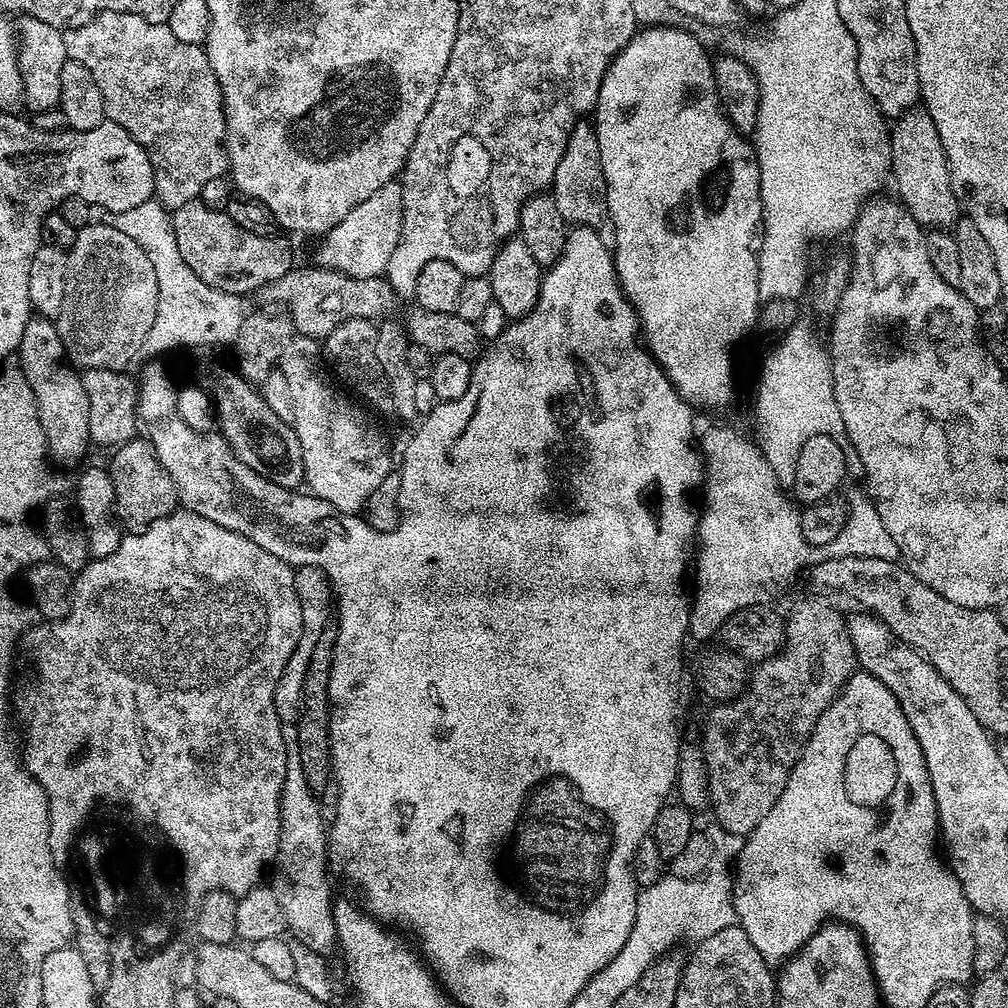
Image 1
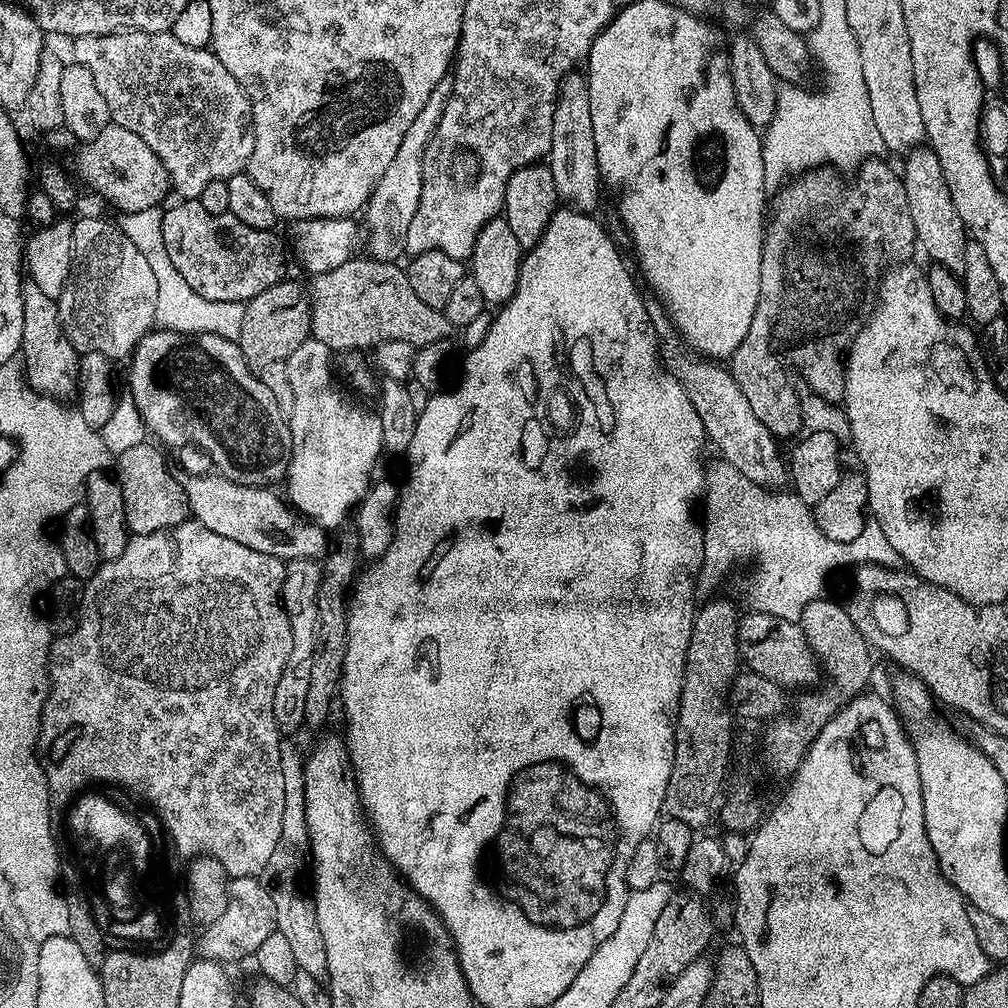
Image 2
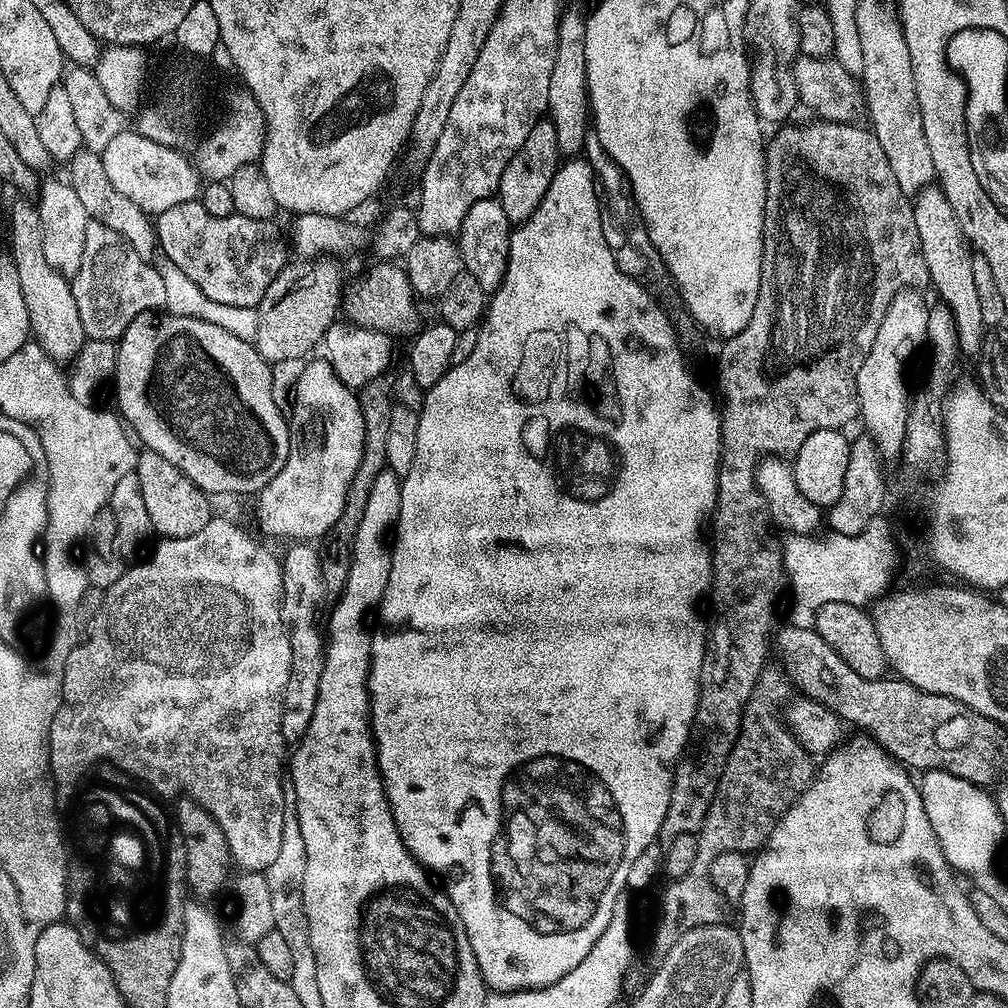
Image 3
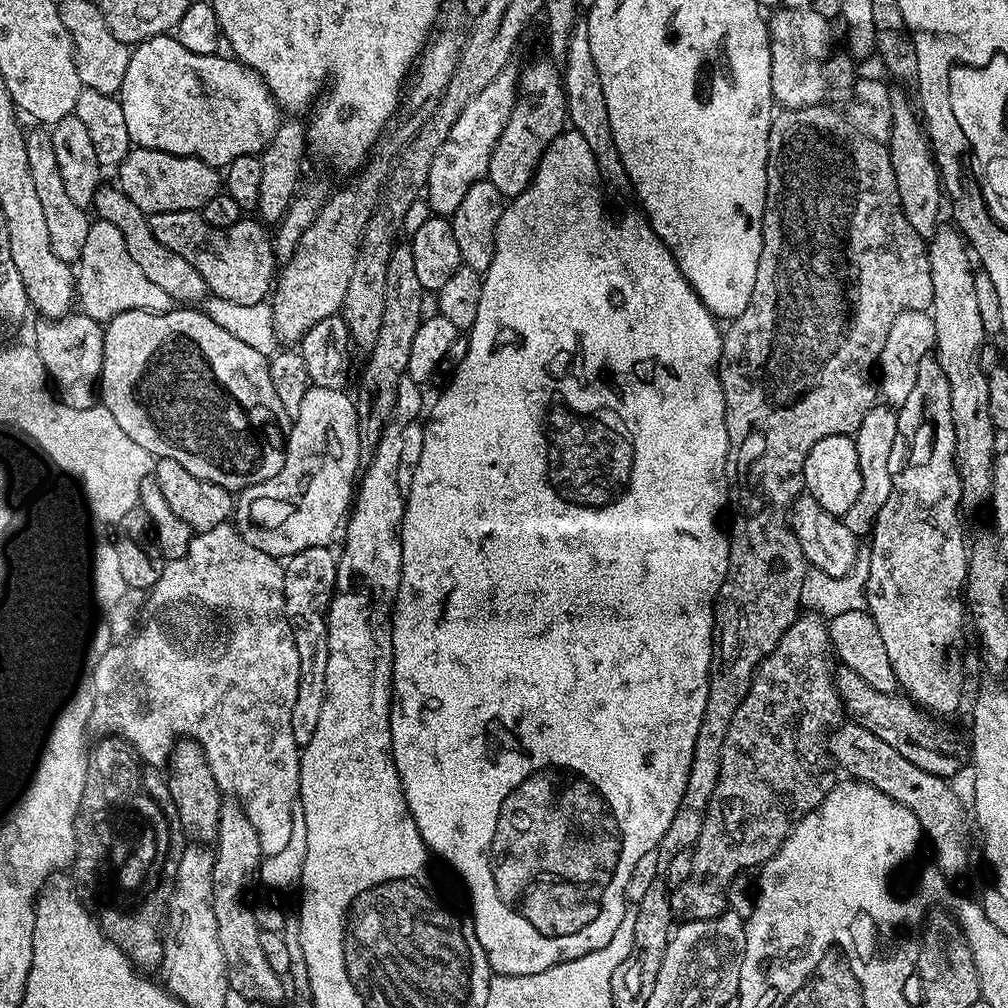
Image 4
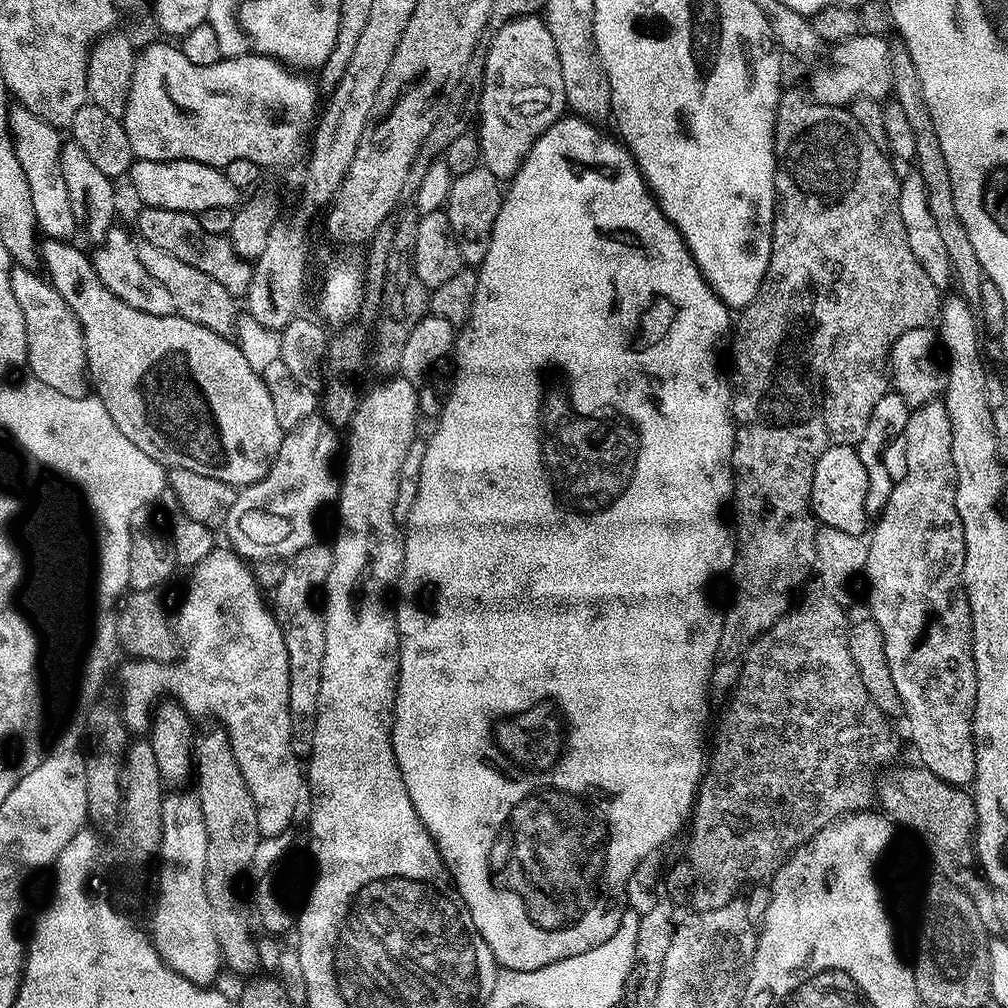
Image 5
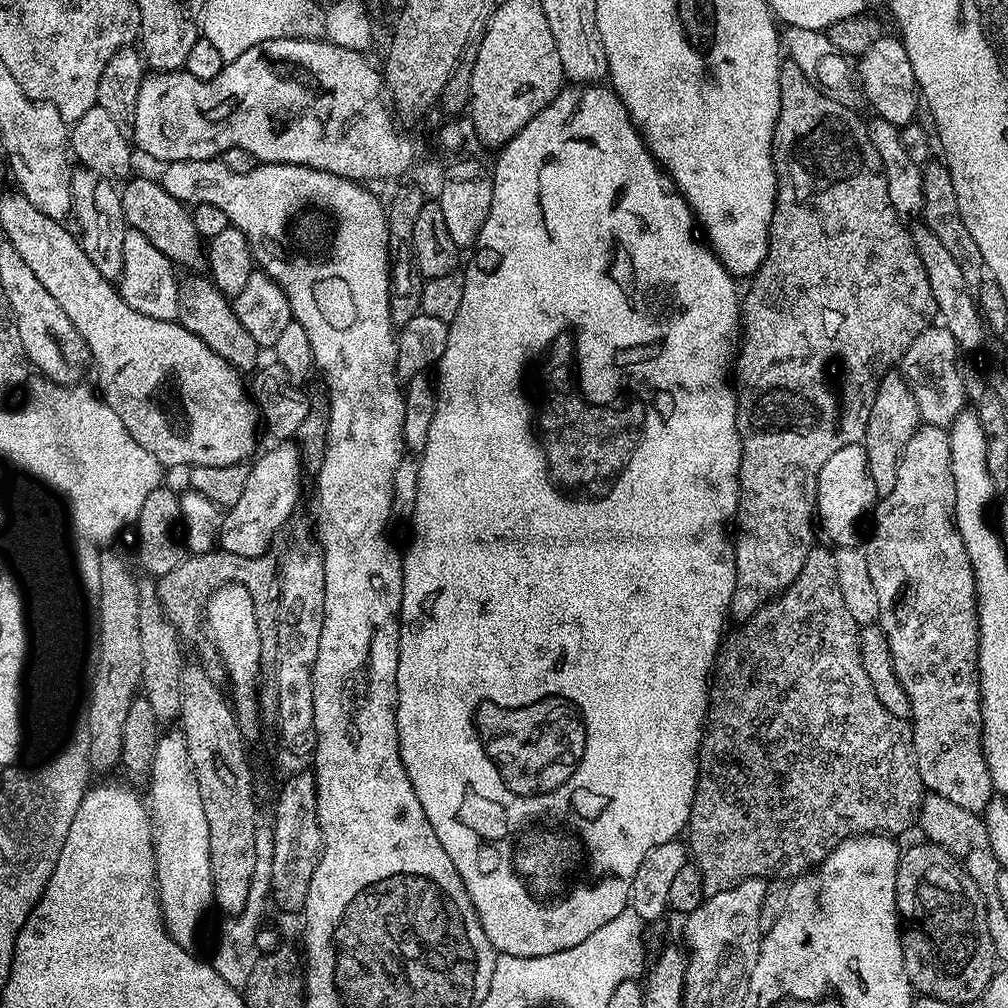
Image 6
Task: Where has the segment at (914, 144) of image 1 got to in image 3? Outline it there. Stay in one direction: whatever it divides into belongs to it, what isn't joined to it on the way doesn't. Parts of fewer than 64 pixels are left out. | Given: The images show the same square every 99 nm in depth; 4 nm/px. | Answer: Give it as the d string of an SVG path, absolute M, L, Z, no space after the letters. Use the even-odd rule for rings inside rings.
M929 186L923 188L912 200L914 210L914 222L918 226L918 242L922 242L922 258L926 258L926 270L928 271L928 284L936 287L935 295L954 314L954 326L958 332L958 342L960 351L965 357L975 357L980 351L980 343L984 341L986 326L982 322L982 312L978 293L974 283L974 255L973 249L964 238L964 231L946 198L944 189L939 186Z

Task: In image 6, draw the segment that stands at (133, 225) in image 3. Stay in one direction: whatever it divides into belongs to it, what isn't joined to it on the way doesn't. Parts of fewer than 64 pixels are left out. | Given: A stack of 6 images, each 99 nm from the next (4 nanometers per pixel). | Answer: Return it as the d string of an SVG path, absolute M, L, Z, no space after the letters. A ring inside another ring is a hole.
M207 277L196 278L180 287L178 322L184 328L202 338L216 354L241 373L251 373L259 361L259 345L253 342L250 334L236 316L235 307L223 292L217 290L216 285Z

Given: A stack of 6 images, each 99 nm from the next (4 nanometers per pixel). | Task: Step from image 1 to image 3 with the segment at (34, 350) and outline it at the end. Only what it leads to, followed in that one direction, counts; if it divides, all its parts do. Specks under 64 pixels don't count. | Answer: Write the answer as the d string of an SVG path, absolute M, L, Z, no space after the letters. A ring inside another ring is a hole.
M20 198L12 208L12 221L8 228L8 244L12 247L10 259L16 265L18 286L22 286L22 302L26 302L31 339L42 346L42 350L52 361L71 362L82 350L86 337L82 330L82 320L78 318L69 277L58 274L58 270L54 270L54 266L46 262L46 253L42 251L39 207Z

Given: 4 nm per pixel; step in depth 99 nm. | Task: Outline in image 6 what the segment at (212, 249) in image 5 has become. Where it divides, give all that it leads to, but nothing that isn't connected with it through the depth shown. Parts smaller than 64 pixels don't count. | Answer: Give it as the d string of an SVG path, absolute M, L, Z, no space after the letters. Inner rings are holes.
M135 176L123 185L125 188L120 192L125 225L131 231L146 234L146 238L150 238L150 242L154 242L154 246L158 246L158 250L162 250L162 254L166 254L166 258L171 260L173 265L181 269L203 269L206 264L206 244L198 230L194 230L191 211L179 200L166 194L159 179L147 180L144 176Z

